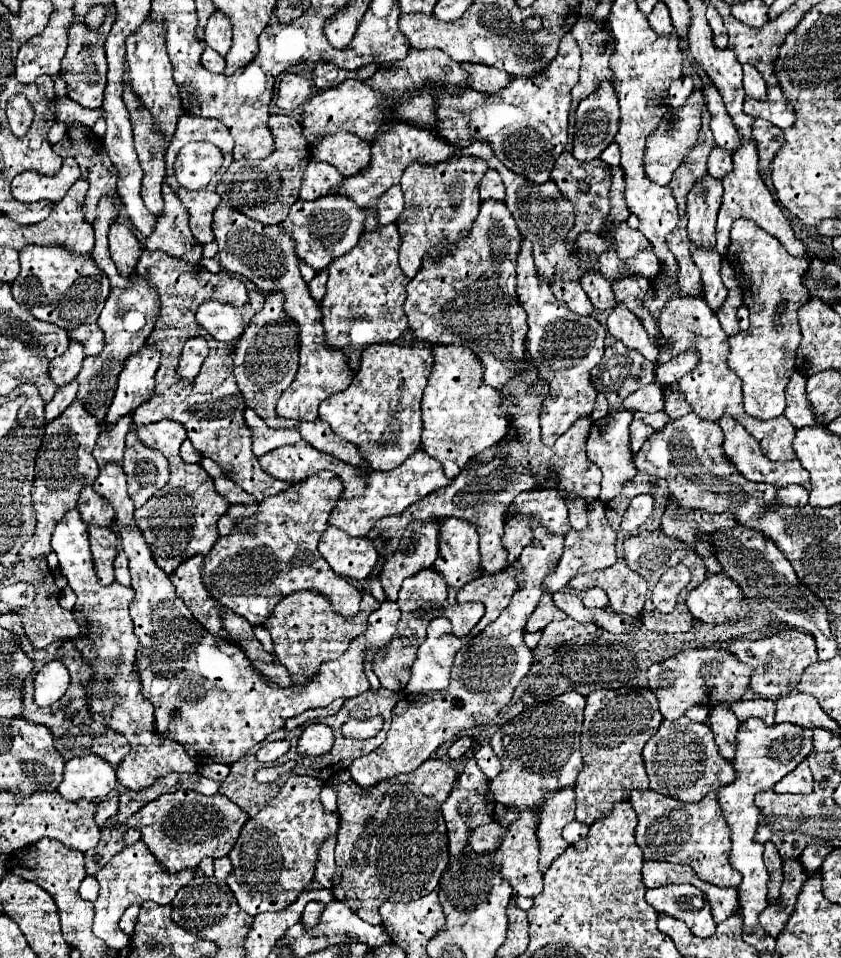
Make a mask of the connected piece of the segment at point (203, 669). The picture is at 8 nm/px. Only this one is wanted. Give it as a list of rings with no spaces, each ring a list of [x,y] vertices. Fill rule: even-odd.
[[[118,528],[122,548],[130,560],[132,588],[136,592],[130,616],[140,640],[136,666],[142,678],[144,698],[154,706],[156,728],[170,740],[182,744],[198,766],[234,764],[270,732],[284,728],[288,718],[310,708],[324,708],[336,698],[360,696],[370,688],[364,674],[364,654],[368,648],[384,646],[394,638],[402,614],[396,602],[382,602],[382,606],[370,614],[366,634],[352,640],[348,652],[338,660],[320,664],[316,678],[312,676],[306,684],[282,688],[256,672],[236,644],[212,636],[190,614],[184,602],[174,594],[168,574],[152,560],[140,530]],[[174,710],[180,714],[172,716]]]

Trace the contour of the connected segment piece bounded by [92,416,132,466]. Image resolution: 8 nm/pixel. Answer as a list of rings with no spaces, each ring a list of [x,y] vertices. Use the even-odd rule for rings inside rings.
[[[132,416],[130,418],[122,418],[116,426],[112,426],[112,430],[102,428],[100,438],[94,446],[94,458],[98,462],[98,466],[104,466],[108,462],[120,464],[122,462],[122,454],[124,454],[124,442],[126,442],[126,434],[130,430],[132,424]]]

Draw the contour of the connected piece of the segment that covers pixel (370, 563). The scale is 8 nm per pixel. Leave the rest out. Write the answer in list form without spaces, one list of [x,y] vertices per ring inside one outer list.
[[[334,526],[326,528],[318,550],[336,574],[354,580],[368,578],[378,558],[368,538],[352,538]]]

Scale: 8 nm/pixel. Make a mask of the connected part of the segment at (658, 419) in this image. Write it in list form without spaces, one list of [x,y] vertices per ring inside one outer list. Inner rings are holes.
[[[634,412],[636,418],[644,420],[644,424],[652,426],[654,430],[662,430],[666,426],[666,422],[670,420],[670,416],[666,412],[654,412],[654,414],[644,414],[644,412]]]

